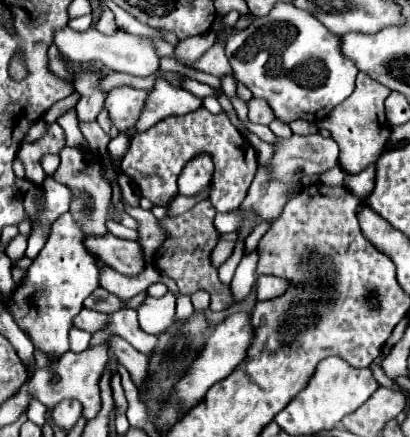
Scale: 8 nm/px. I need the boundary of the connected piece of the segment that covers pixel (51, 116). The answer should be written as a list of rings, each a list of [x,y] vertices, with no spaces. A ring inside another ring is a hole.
[[[75,91],[72,95],[56,102],[43,116],[47,123],[56,122],[57,119],[70,108],[74,108],[79,101],[81,95]]]

